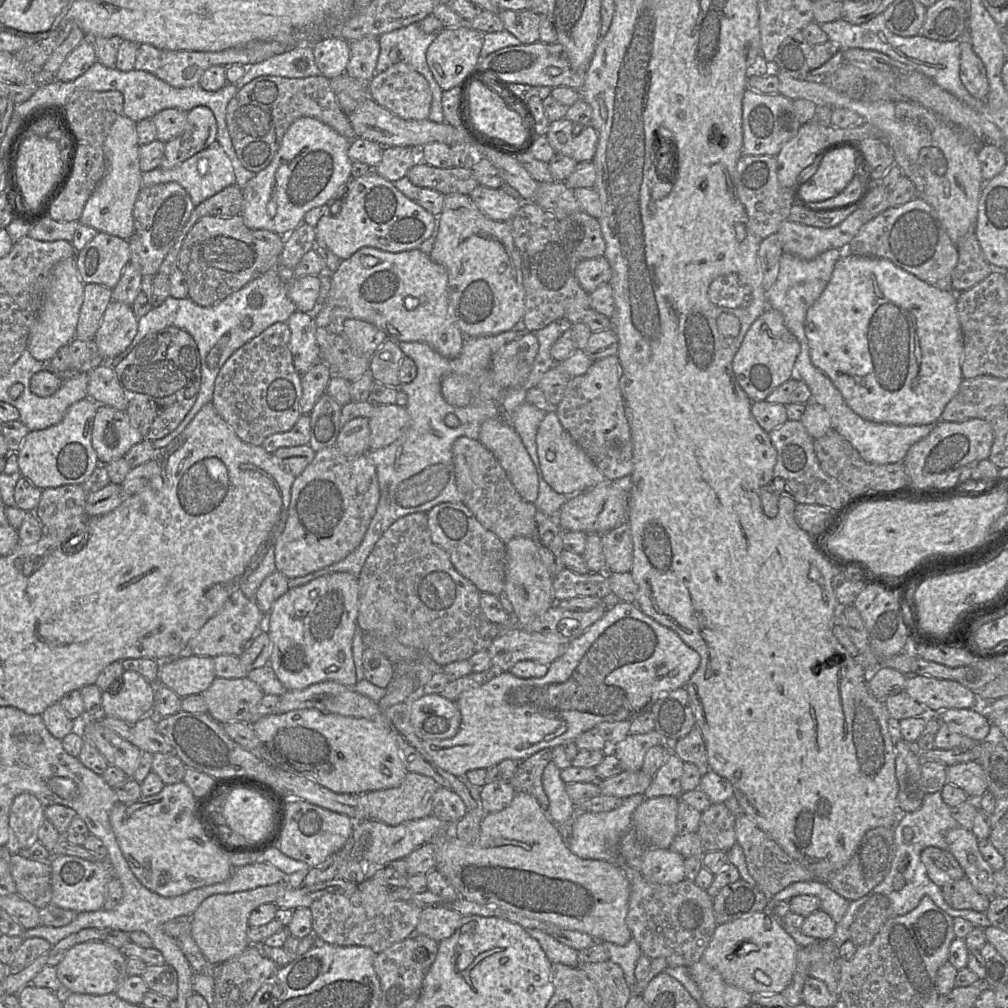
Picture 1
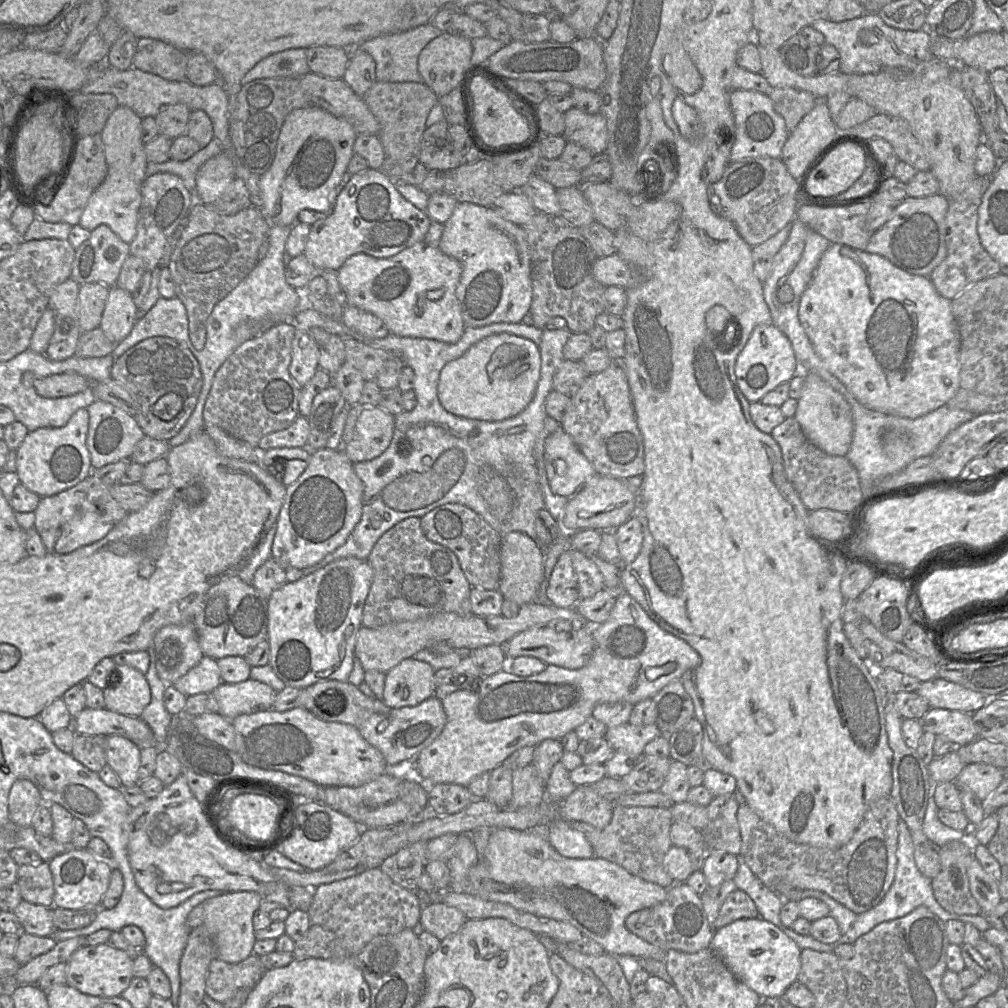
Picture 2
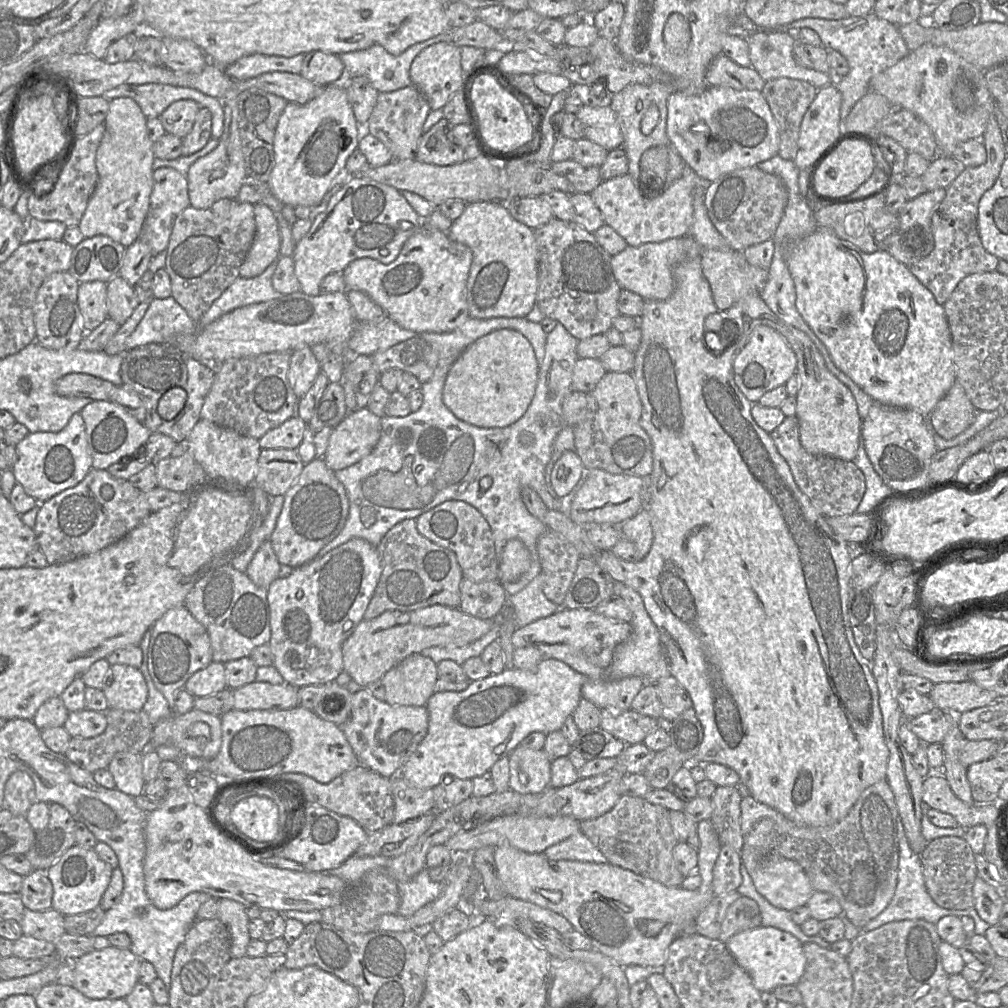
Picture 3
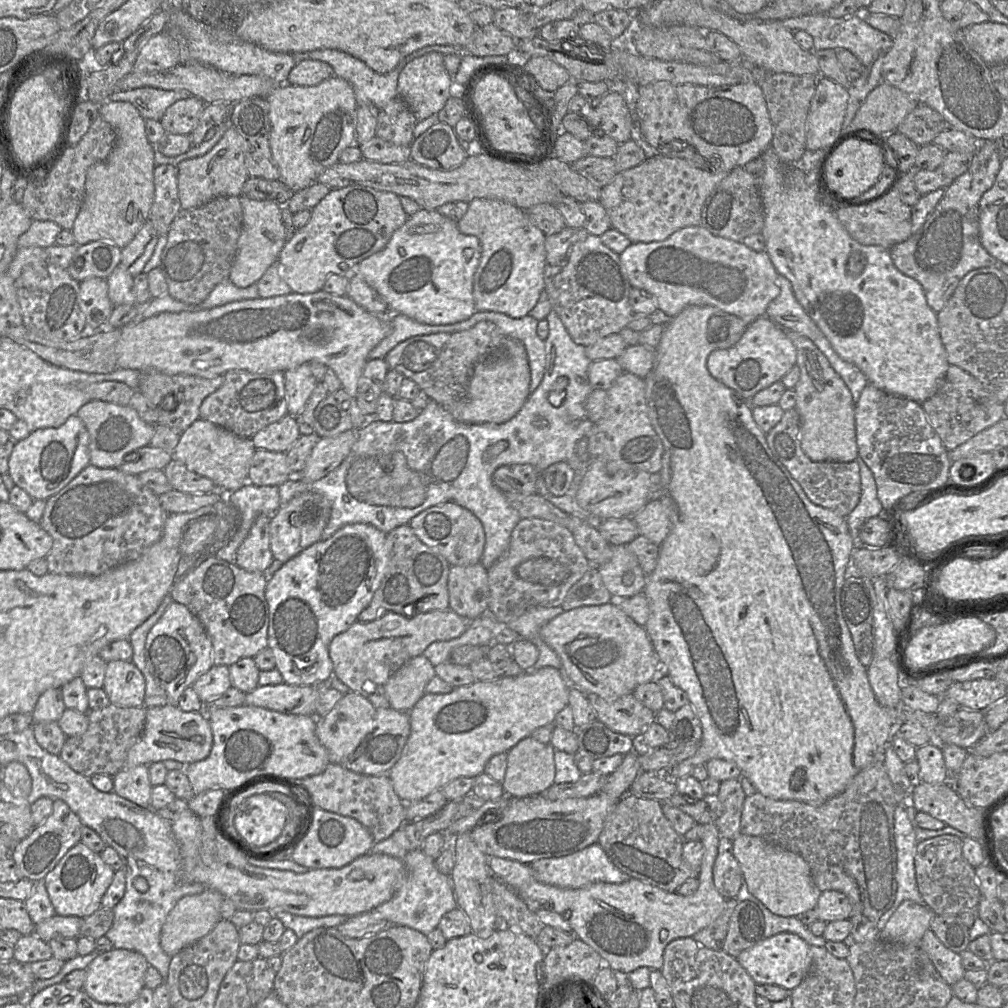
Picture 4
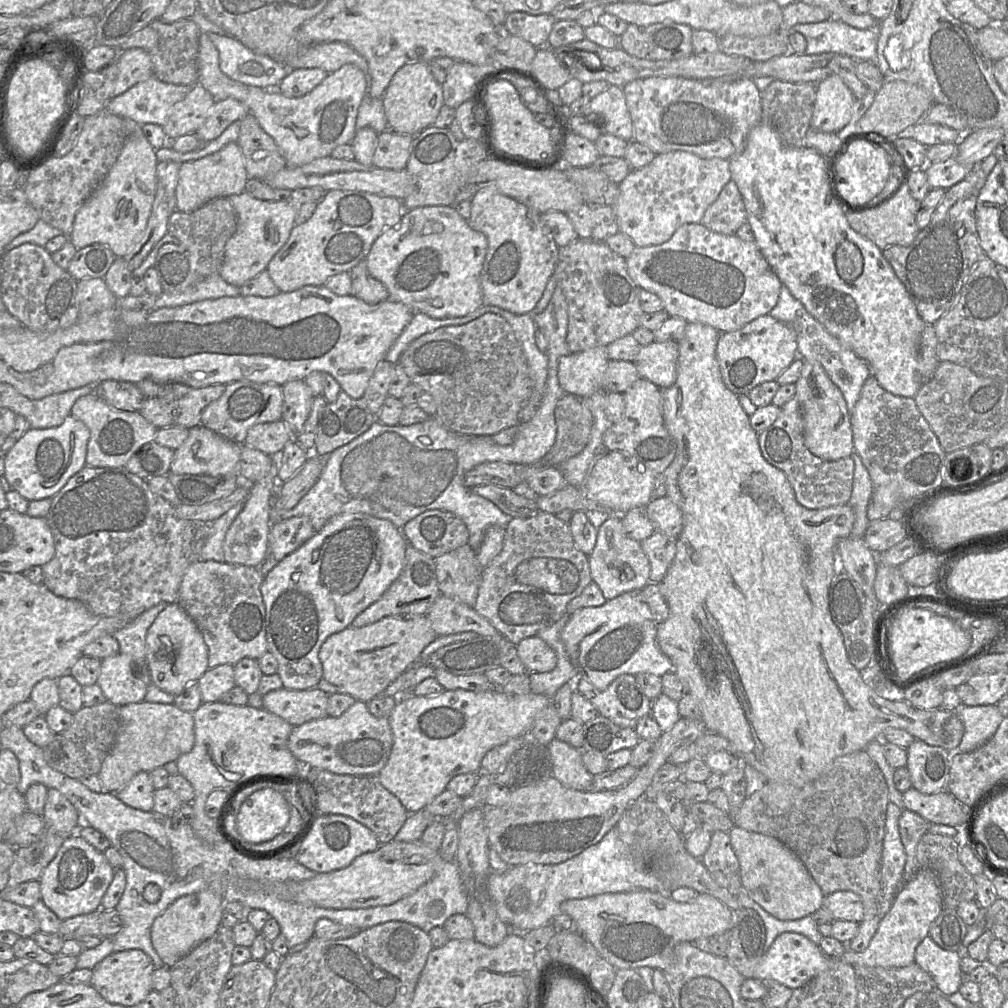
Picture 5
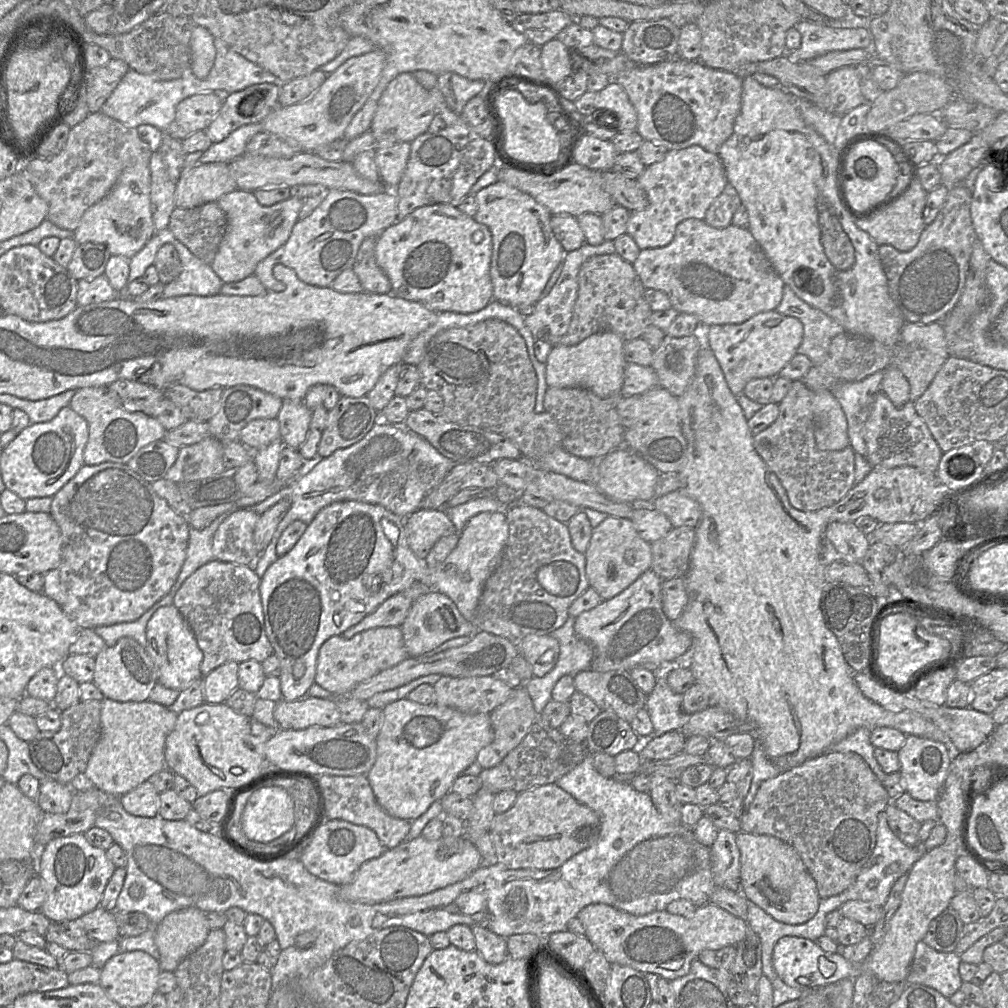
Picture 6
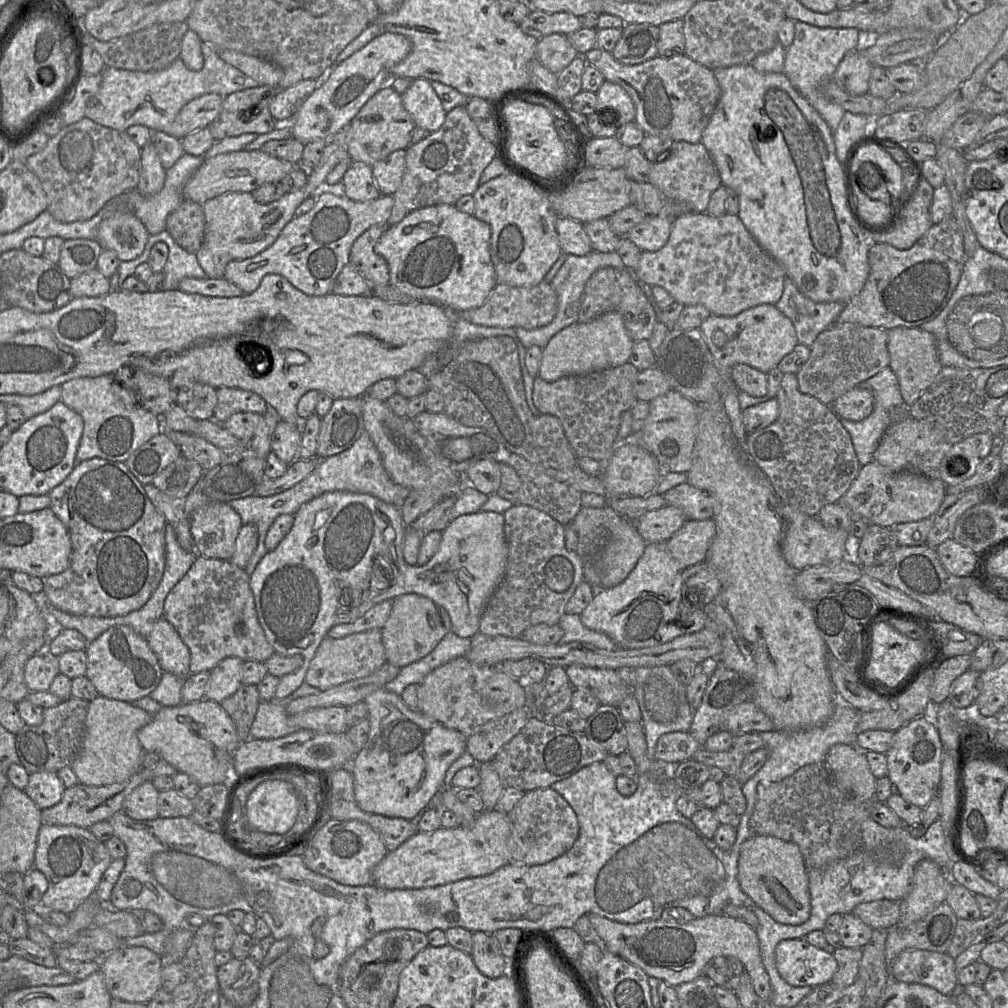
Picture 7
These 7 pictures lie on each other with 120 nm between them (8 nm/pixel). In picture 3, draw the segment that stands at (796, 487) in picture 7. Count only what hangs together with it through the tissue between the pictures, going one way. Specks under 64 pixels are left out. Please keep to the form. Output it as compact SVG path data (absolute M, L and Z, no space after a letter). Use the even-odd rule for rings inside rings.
M785 416L783 422L769 435L777 451L787 462L794 482L818 513L824 517L855 513L865 492L865 478L852 461L809 454L801 445L796 416Z

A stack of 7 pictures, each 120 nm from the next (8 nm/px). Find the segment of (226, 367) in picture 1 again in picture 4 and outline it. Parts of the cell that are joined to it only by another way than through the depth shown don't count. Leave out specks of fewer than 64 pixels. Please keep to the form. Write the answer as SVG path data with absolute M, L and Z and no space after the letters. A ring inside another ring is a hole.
M230 370L224 376L224 383L207 396L200 406L200 418L234 434L251 438L259 430L279 421L288 414L284 373L252 373L245 370Z

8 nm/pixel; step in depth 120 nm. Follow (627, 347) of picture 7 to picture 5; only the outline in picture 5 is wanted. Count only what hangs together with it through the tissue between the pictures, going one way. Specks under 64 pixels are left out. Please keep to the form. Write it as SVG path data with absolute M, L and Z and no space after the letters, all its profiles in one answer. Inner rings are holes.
M596 346L562 356L558 361L558 381L567 394L587 398L603 389L609 359L606 347Z

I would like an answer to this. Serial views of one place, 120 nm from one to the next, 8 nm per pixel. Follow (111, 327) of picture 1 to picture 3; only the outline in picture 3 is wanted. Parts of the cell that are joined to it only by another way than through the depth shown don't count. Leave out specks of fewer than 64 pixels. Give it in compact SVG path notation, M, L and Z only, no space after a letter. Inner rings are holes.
M120 275L107 282L108 317L119 325L125 323L139 303L134 287Z

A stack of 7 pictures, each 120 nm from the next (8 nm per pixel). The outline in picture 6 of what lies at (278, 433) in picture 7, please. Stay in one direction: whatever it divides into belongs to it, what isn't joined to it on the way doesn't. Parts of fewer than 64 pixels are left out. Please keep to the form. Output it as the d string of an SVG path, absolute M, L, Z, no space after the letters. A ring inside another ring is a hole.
M282 399L276 417L279 422L280 439L285 446L298 450L307 438L312 410L303 401Z

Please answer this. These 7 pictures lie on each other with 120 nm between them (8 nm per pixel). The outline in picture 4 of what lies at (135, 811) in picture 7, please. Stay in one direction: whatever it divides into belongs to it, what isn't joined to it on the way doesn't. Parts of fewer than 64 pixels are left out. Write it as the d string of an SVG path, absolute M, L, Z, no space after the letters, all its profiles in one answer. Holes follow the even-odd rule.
M148 765L123 768L112 778L114 793L143 808L150 808L152 785Z

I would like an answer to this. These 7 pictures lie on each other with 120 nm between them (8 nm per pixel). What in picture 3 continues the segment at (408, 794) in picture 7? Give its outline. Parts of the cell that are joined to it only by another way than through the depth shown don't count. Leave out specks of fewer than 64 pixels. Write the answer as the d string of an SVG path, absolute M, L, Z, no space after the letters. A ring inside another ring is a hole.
M543 658L542 661L533 669L504 670L500 674L492 674L486 678L470 682L469 686L460 692L438 692L432 694L425 707L428 711L428 732L423 741L418 745L416 750L409 756L401 770L400 775L409 785L418 789L433 789L437 785L450 779L472 780L487 773L492 766L500 759L510 756L510 754L520 745L520 743L531 733L541 732L549 734L561 729L565 720L572 716L582 698L581 688L587 681L587 677L568 666L566 663L552 658Z

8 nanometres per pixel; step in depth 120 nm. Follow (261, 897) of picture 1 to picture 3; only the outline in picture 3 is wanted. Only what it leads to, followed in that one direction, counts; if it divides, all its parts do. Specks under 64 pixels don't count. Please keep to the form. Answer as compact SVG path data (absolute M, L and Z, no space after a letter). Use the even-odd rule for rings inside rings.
M218 899L218 919L224 923L231 938L231 958L241 958L246 955L247 946L252 940L249 935L250 919L247 908L234 900Z

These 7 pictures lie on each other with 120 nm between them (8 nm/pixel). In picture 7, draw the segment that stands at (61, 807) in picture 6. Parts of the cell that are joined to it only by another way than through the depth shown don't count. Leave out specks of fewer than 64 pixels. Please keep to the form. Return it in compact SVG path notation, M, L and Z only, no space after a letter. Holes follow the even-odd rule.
M36 772L30 774L24 791L43 810L58 804L66 789L57 773Z

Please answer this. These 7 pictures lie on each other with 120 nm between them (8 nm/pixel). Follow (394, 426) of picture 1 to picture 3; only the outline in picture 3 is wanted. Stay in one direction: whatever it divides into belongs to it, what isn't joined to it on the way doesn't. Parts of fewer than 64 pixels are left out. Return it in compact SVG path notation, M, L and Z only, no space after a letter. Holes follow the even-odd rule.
M367 407L357 409L333 429L323 460L334 472L346 469L369 455L380 436L381 418Z

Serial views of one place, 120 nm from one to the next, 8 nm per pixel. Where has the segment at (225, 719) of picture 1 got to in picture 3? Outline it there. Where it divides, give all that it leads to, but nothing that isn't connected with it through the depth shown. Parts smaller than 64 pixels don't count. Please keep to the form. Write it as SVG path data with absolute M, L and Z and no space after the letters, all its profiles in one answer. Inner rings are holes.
M268 682L246 684L233 690L236 710L286 710L298 705L297 687L283 683L273 685Z

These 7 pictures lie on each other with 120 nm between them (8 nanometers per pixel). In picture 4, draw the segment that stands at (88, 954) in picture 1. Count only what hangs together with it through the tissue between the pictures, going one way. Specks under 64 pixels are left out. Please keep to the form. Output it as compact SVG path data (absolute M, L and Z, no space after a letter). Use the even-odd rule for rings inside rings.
M113 948L99 952L86 968L83 990L97 1002L128 1006L139 997L141 990L145 987L148 966L146 958L136 951Z

